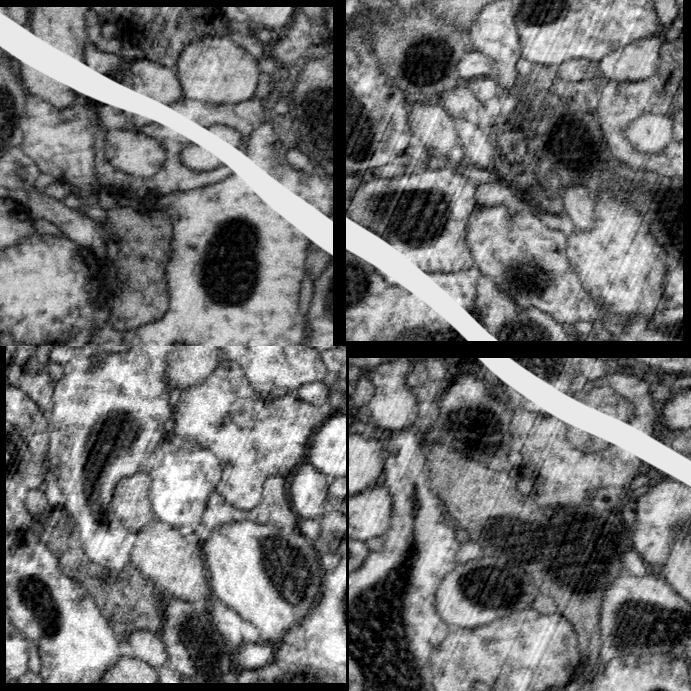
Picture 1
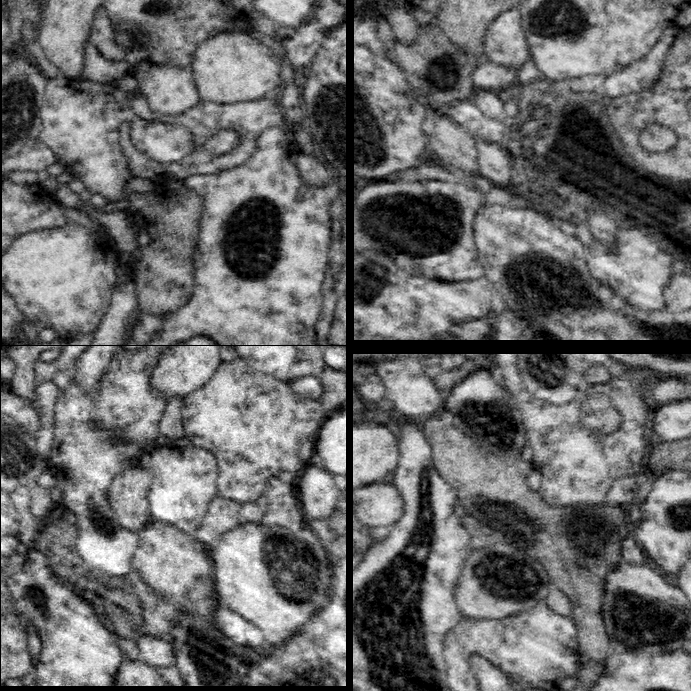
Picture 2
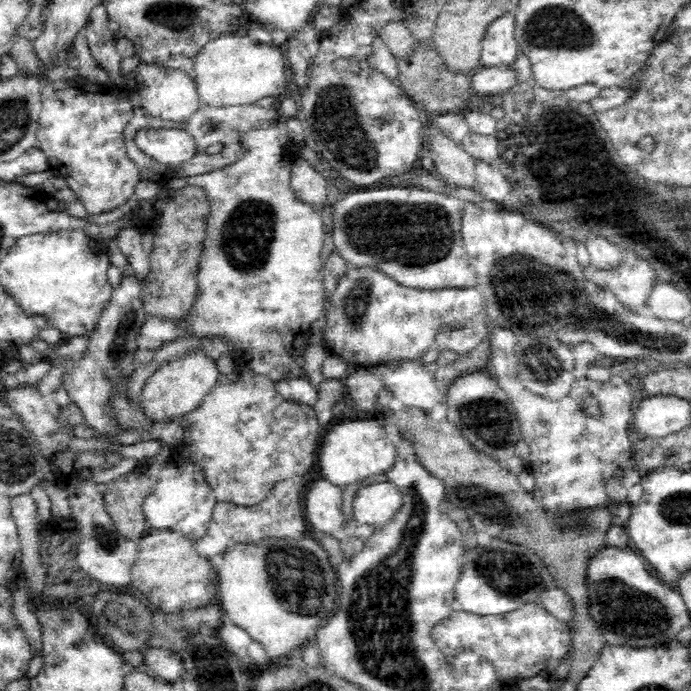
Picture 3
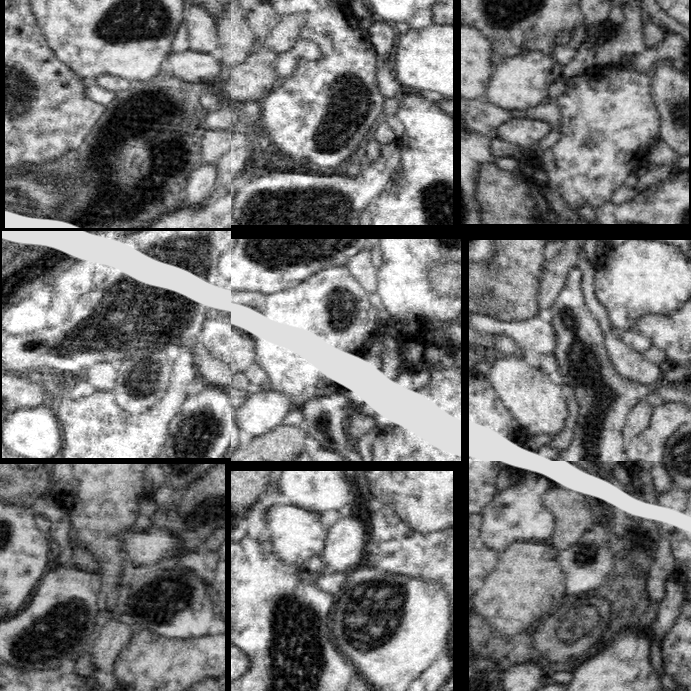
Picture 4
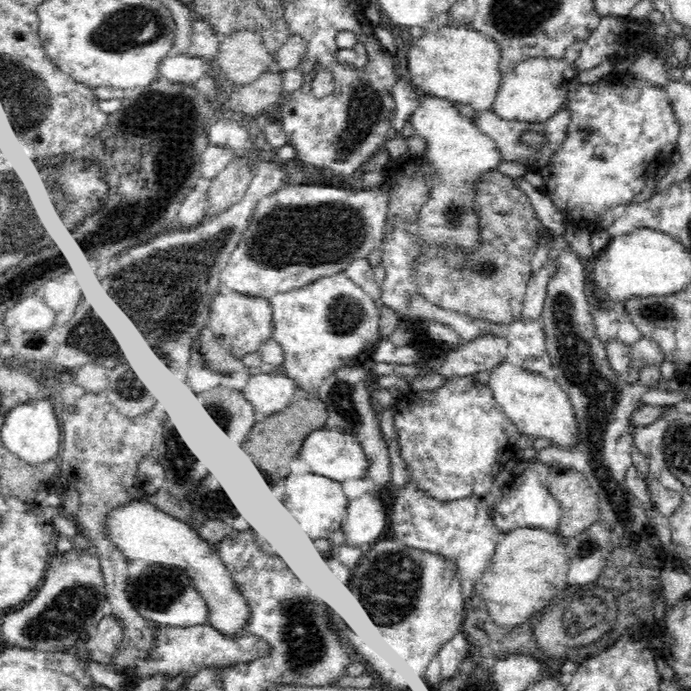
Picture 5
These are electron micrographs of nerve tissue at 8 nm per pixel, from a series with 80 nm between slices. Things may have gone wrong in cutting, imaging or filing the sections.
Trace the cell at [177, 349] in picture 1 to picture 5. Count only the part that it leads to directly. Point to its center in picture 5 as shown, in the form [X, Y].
[537, 407]

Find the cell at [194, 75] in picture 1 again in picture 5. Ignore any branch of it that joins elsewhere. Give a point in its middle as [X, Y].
[454, 64]

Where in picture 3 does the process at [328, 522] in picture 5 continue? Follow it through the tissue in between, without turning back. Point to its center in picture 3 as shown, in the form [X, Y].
[376, 502]

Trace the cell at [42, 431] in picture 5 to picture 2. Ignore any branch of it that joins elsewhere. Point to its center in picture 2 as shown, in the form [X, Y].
[680, 419]

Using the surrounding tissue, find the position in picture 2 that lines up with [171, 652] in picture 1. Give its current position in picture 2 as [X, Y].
[171, 649]

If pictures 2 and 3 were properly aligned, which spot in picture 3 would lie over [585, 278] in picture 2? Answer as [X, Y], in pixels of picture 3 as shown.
[577, 284]

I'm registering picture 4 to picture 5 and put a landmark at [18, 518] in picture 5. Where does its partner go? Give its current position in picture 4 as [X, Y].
[15, 533]

